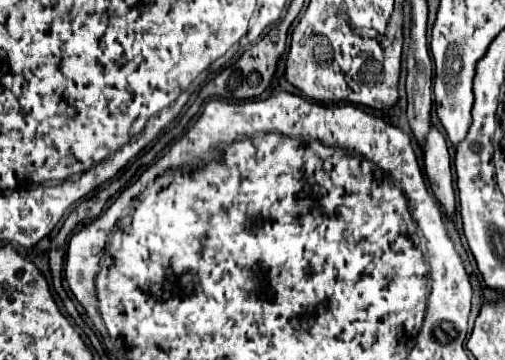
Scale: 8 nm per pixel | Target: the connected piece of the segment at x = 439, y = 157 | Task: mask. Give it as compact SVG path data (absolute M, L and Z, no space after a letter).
M436 126L430 128L426 144L424 144L424 170L430 182L430 188L436 200L442 204L446 218L454 218L454 186L452 186L452 172L450 172L450 154L444 136L438 132Z

